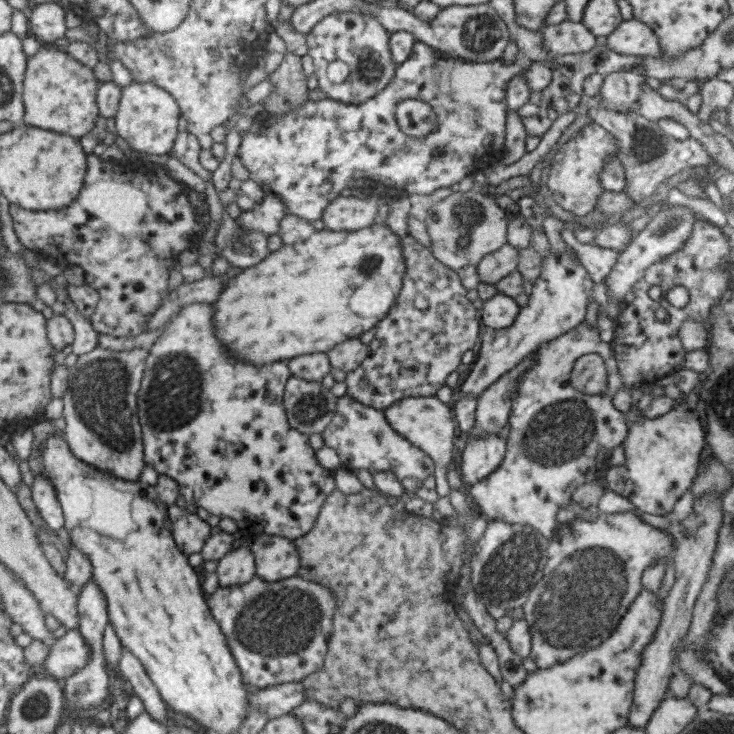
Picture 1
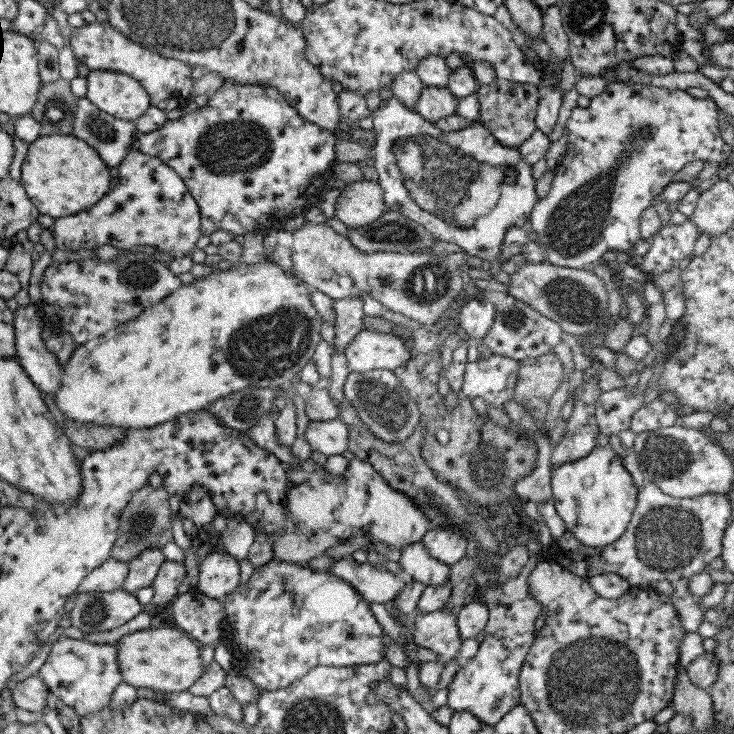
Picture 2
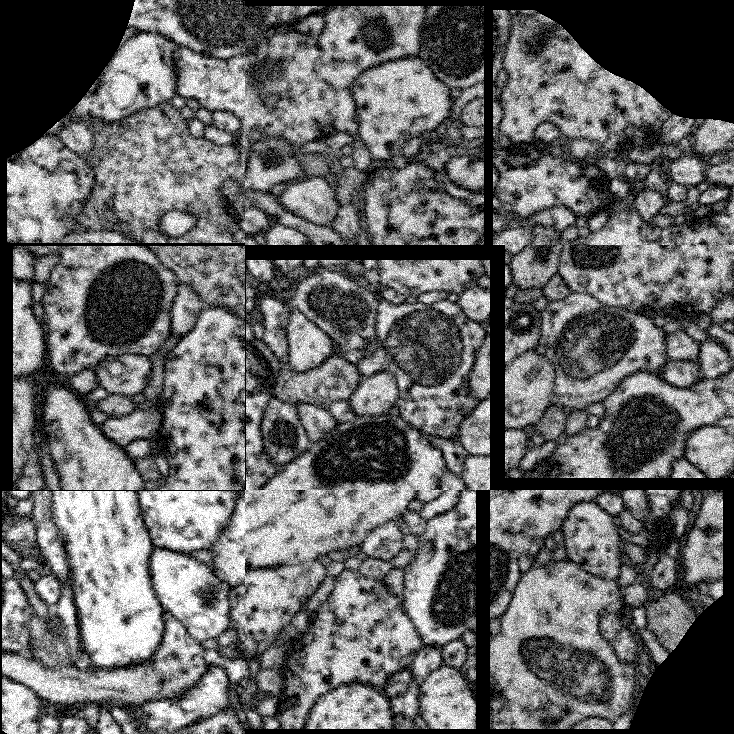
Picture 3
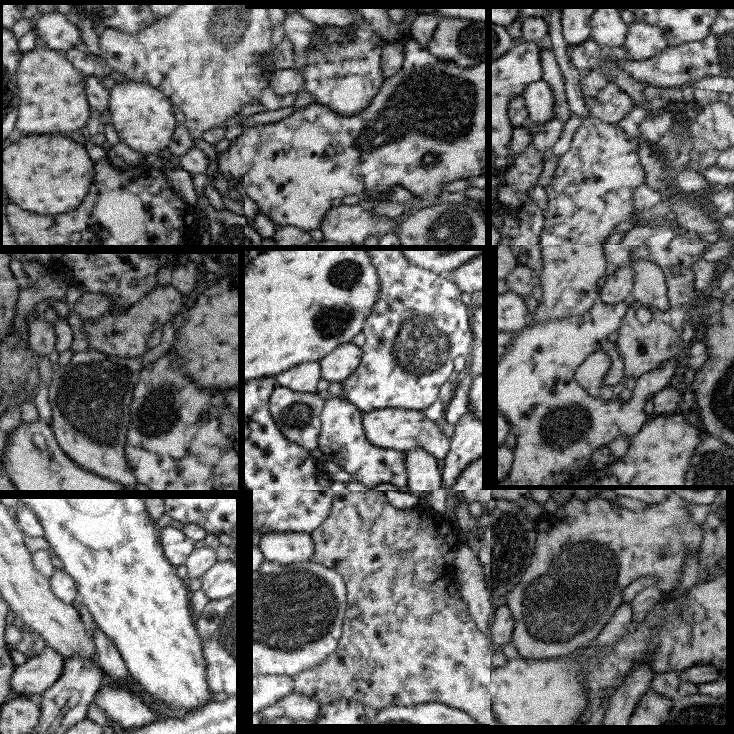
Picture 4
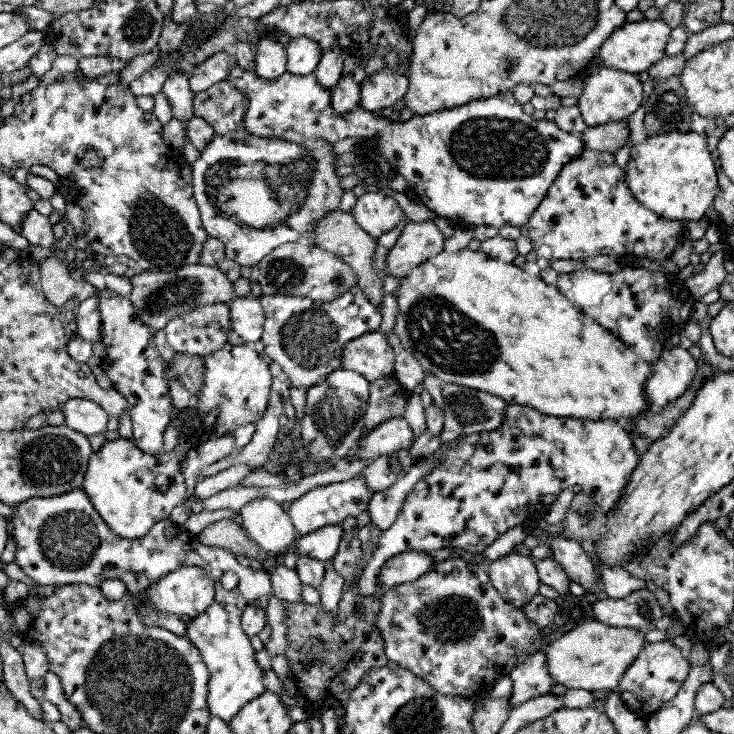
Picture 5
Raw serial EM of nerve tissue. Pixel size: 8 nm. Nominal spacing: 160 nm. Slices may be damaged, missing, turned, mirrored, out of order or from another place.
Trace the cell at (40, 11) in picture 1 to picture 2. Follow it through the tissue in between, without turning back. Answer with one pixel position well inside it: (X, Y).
(169, 82)

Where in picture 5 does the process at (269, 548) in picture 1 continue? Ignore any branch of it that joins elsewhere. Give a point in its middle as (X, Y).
(409, 566)

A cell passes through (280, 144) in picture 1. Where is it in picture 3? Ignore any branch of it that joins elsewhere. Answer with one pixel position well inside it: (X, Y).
(466, 565)

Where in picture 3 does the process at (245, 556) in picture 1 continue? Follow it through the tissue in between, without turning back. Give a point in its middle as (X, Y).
(135, 375)

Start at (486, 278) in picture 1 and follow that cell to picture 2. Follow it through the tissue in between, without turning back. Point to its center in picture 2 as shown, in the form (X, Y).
(421, 286)

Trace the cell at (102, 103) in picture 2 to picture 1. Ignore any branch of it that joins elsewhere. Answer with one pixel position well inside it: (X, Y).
(147, 117)

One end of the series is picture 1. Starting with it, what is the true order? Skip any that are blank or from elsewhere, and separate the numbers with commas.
1, 4, 3, 5, 2

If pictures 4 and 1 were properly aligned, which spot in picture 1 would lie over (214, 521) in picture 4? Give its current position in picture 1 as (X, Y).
(224, 512)

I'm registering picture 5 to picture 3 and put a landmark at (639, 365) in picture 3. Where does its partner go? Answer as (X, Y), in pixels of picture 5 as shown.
(236, 146)

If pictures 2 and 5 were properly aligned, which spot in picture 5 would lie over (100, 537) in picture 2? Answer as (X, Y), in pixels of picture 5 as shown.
(633, 537)

